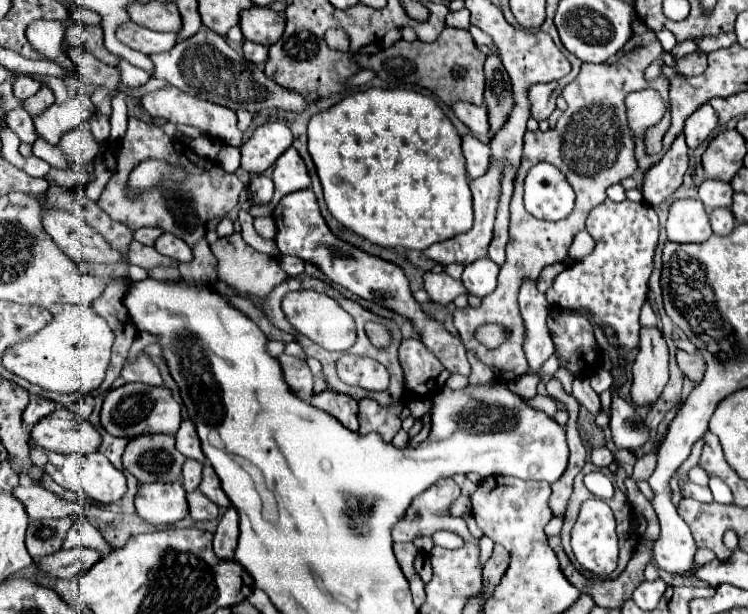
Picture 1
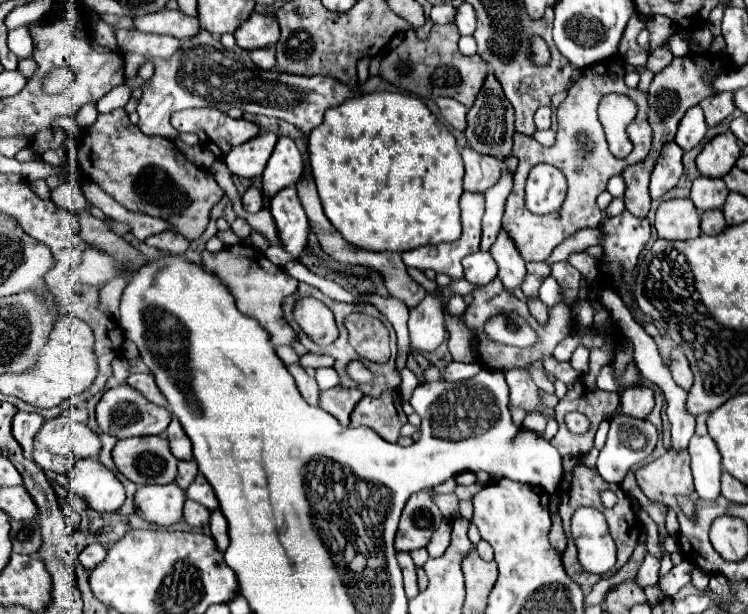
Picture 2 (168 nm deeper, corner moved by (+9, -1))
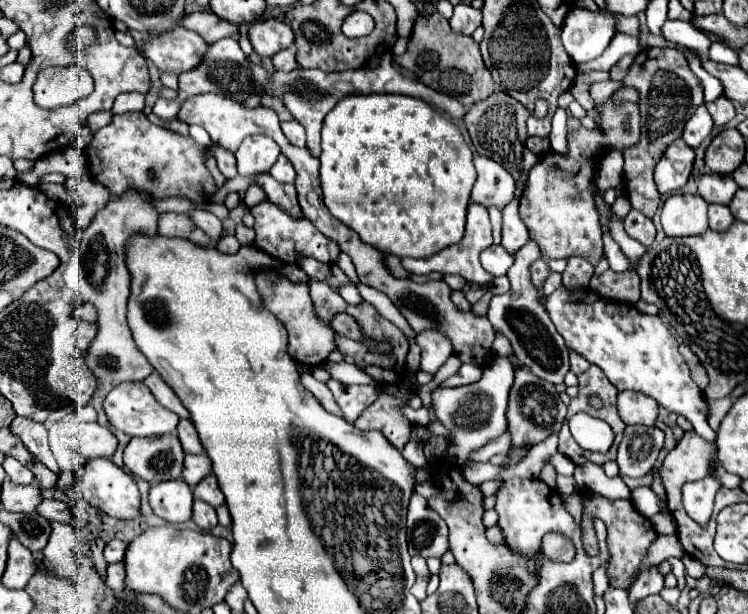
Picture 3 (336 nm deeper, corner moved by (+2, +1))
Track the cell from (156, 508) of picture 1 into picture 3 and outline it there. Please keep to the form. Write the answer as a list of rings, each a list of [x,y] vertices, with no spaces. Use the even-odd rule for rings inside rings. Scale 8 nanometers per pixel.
[[[183,478],[159,482],[149,490],[149,504],[159,518],[171,524],[181,524],[191,518],[193,492]]]

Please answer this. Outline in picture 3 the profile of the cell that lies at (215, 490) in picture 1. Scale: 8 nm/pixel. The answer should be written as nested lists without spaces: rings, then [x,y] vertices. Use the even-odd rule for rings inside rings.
[[[209,474],[207,478],[203,478],[203,480],[195,486],[193,494],[195,494],[197,500],[203,500],[203,502],[215,506],[215,508],[221,506],[221,504],[225,504],[225,496],[221,494],[221,490],[219,490],[219,486],[217,486],[217,478],[215,478],[213,474]]]

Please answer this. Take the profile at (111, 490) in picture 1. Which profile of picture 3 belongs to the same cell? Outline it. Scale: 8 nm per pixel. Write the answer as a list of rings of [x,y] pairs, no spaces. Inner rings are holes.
[[[93,458],[85,462],[83,474],[85,500],[113,518],[139,516],[139,490],[133,478],[109,458]]]

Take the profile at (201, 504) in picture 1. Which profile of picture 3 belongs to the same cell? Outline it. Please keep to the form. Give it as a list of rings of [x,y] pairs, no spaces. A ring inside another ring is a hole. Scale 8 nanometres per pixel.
[[[195,500],[195,506],[193,506],[193,520],[199,528],[203,530],[209,530],[209,528],[215,528],[217,526],[217,514],[215,514],[215,508],[213,506],[207,506],[205,502],[201,500]]]

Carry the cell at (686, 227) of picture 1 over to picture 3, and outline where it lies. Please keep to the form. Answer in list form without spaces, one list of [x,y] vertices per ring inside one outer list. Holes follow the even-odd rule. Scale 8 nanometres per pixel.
[[[675,194],[661,210],[661,224],[667,236],[697,236],[707,226],[707,202],[699,194]]]

